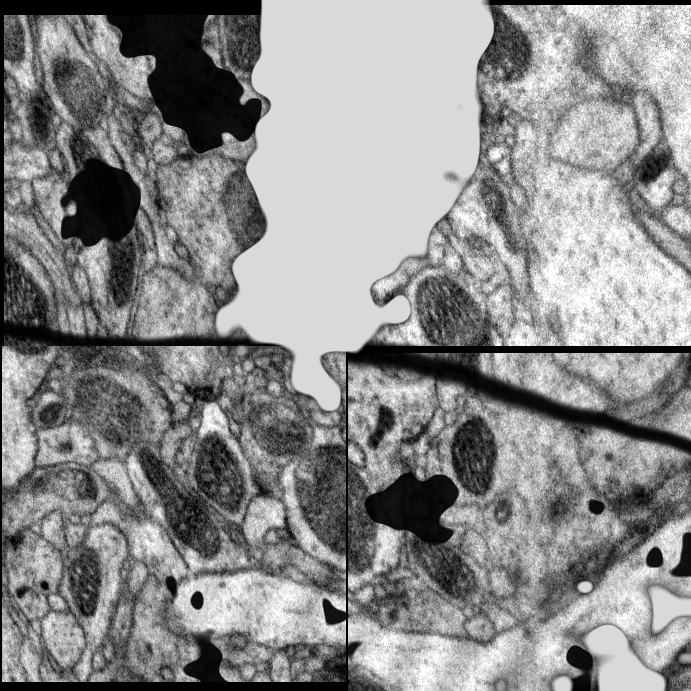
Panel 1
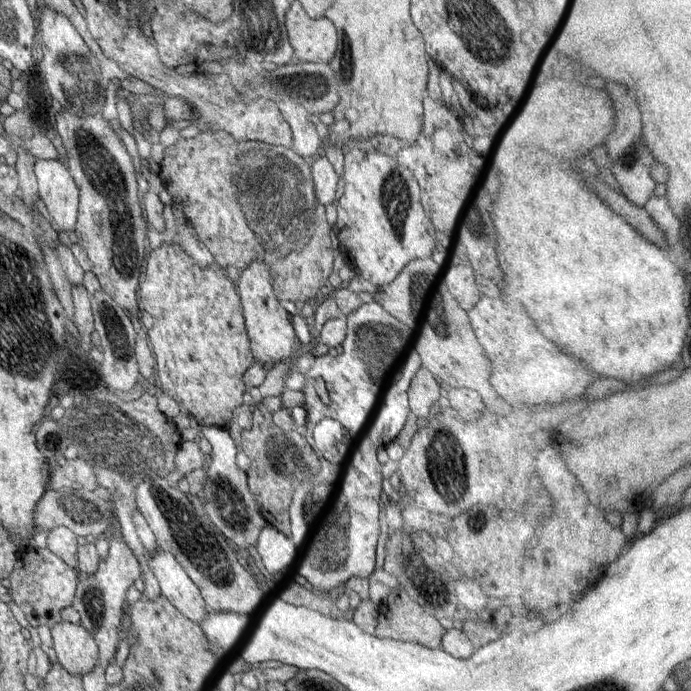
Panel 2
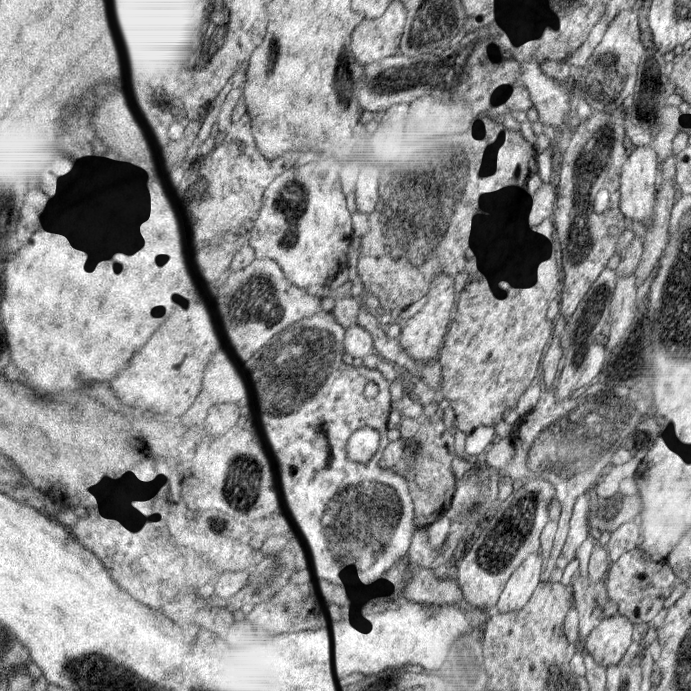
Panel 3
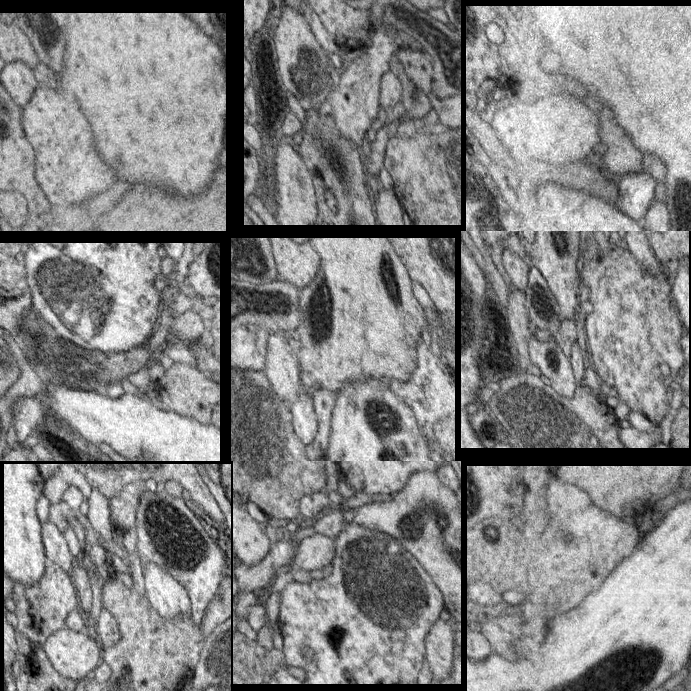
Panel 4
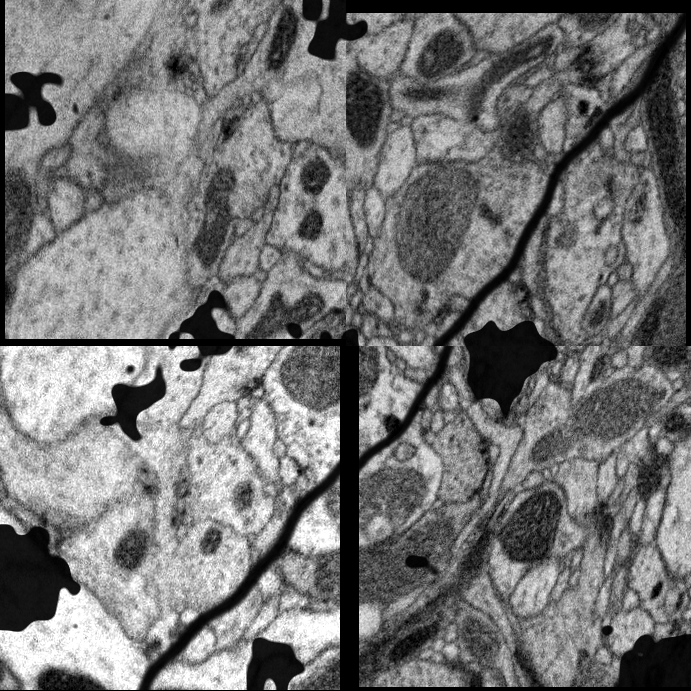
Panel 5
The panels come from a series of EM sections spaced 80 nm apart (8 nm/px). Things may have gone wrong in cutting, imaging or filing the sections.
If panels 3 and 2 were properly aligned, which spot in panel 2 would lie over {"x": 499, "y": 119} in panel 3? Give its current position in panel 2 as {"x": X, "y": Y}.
{"x": 193, "y": 129}

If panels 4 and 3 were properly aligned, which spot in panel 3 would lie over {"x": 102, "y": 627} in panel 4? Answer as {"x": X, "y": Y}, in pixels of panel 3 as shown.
{"x": 580, "y": 614}

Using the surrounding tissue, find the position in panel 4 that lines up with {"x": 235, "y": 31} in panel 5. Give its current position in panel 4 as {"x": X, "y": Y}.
{"x": 436, "y": 284}

